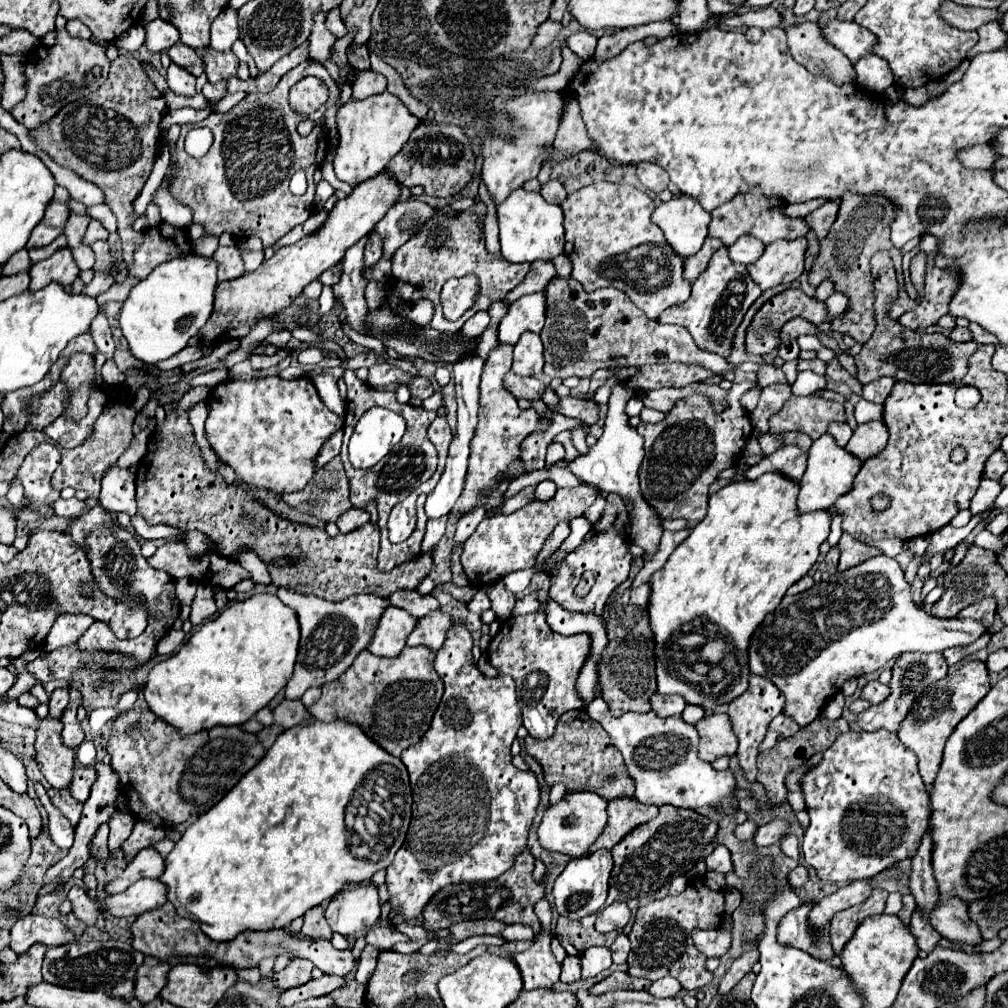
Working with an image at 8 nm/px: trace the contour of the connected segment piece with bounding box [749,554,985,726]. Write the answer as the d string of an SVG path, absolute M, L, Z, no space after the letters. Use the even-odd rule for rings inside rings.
M881 554L845 572L837 572L827 582L819 582L801 594L785 596L775 612L767 614L751 638L749 668L753 674L769 678L787 698L783 714L799 726L807 726L821 714L825 704L841 692L845 680L875 672L903 652L943 652L947 648L973 644L983 632L985 626L977 620L937 618L917 608L911 596L911 586L905 582L897 560Z

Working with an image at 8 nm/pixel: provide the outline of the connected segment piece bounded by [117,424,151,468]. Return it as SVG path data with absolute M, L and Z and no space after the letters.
M149 424L149 428L141 430L141 432L133 438L131 446L129 446L129 448L125 450L125 454L117 460L117 466L119 466L119 468L129 468L129 466L137 464L137 462L143 458L145 450L147 450L147 438L149 438L149 434L151 434L151 424Z

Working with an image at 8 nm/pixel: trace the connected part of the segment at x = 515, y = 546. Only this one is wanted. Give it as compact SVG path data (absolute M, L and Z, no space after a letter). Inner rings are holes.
M583 484L579 488L571 488L571 490L559 488L557 494L547 502L533 500L509 516L485 518L477 526L473 536L465 542L465 548L461 554L463 572L467 574L469 582L479 588L483 584L493 584L493 582L505 578L509 572L531 568L535 564L535 556L539 554L543 542L553 532L553 528L561 520L573 520L577 516L583 516L585 508L591 506L595 502L595 498L597 498L597 492L587 484Z

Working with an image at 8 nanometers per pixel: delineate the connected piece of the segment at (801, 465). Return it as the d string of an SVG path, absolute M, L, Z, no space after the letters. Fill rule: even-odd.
M783 446L771 456L765 456L759 464L751 466L745 472L745 480L755 480L765 472L779 472L781 476L799 482L805 472L805 466L807 466L807 452L799 450L797 446Z

